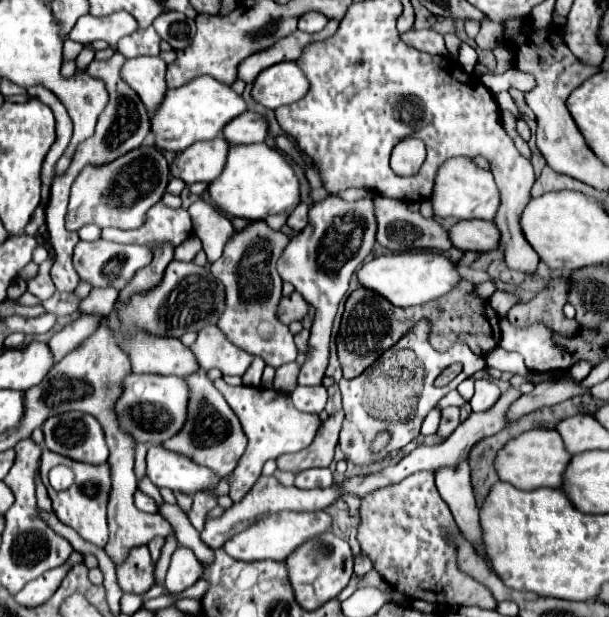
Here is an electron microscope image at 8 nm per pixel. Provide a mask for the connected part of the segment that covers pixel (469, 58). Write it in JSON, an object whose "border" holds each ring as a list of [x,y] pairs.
{"border":[[[462,42],[460,45],[458,62],[461,64],[461,68],[465,70],[466,74],[472,74],[474,72],[474,66],[477,61],[478,55],[476,51],[468,44]]]}

